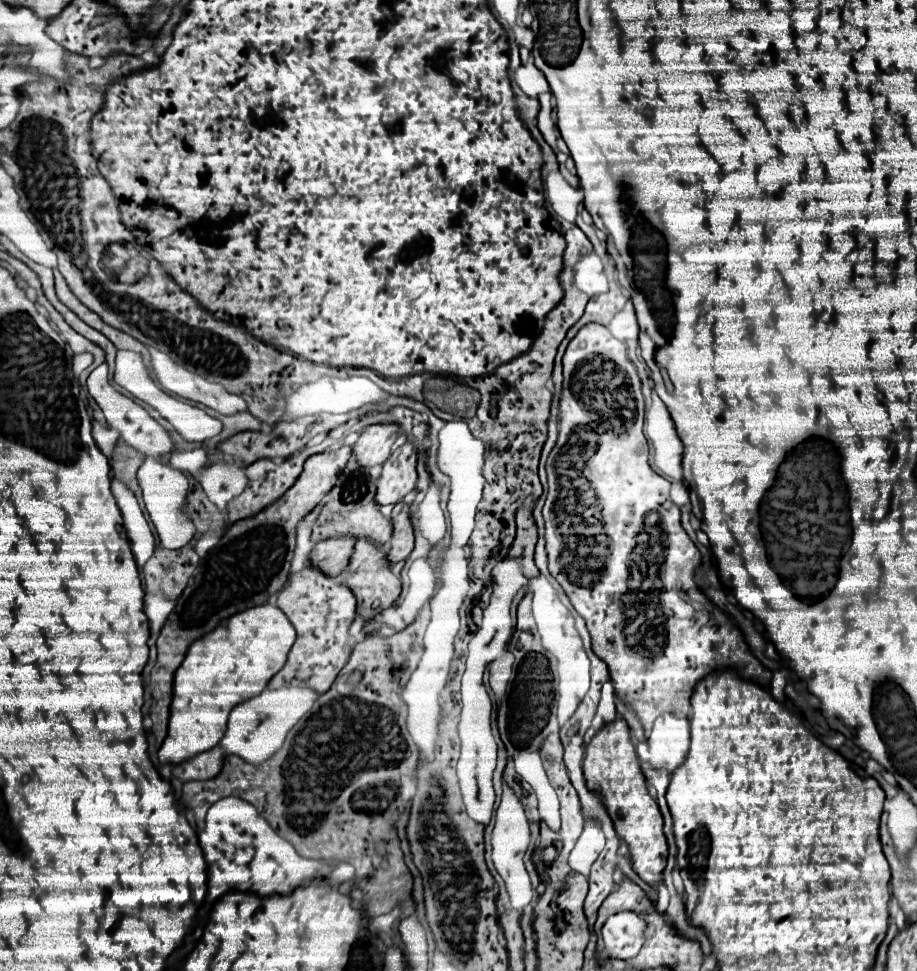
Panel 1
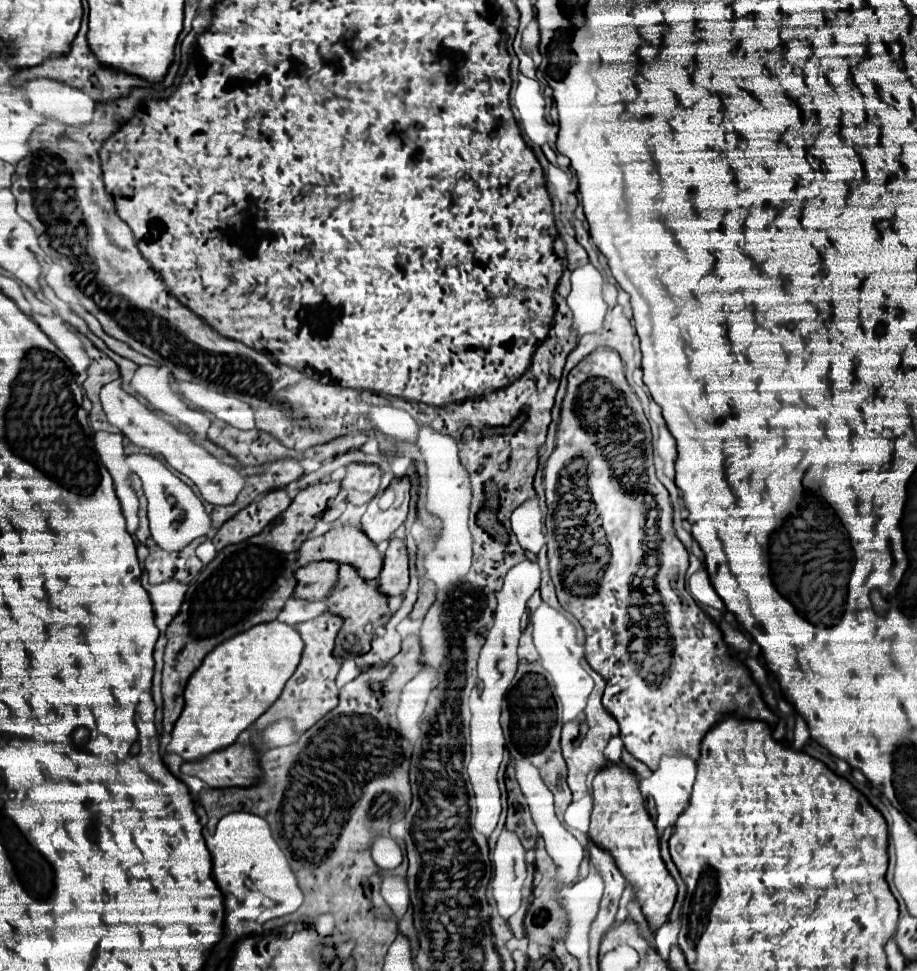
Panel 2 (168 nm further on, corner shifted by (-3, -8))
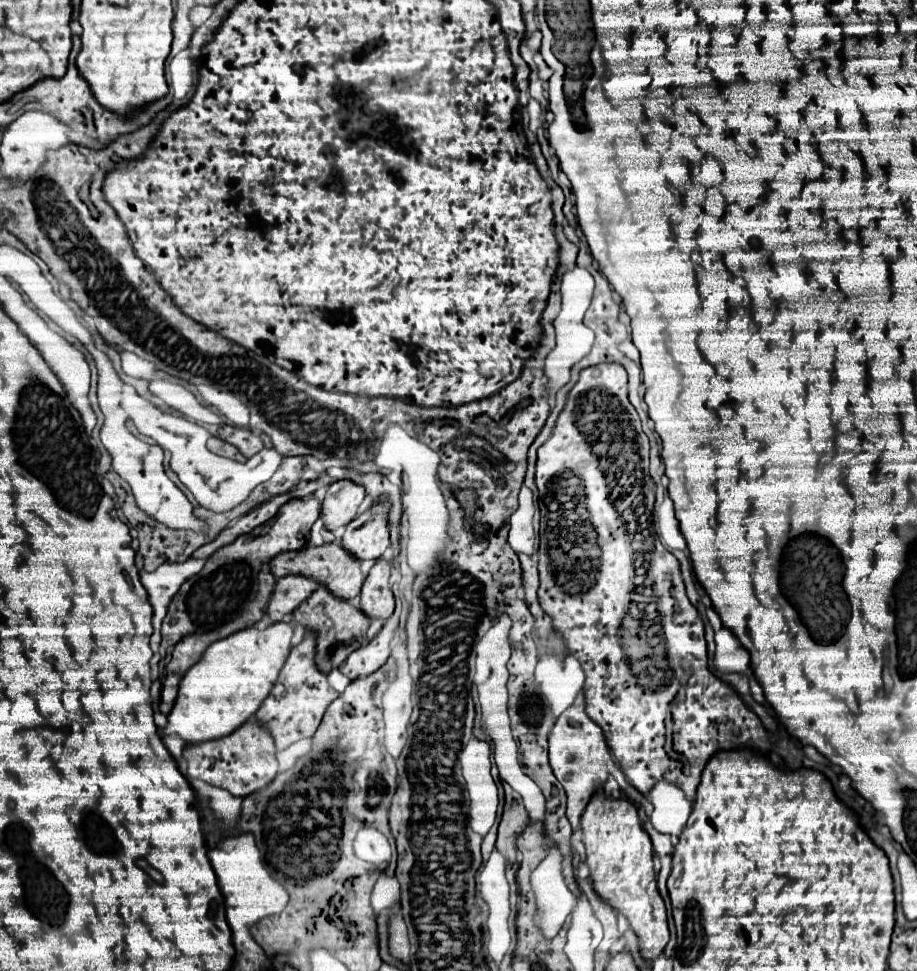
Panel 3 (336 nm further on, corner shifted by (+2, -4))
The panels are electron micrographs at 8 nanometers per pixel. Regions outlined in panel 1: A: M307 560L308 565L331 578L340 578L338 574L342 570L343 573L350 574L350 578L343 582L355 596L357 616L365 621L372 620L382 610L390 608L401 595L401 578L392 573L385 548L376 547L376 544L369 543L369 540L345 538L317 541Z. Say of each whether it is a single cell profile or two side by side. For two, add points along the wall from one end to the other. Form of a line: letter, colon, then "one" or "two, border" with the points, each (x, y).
A: two, border (356, 539), (352, 545), (352, 553), (346, 567), (347, 571)

